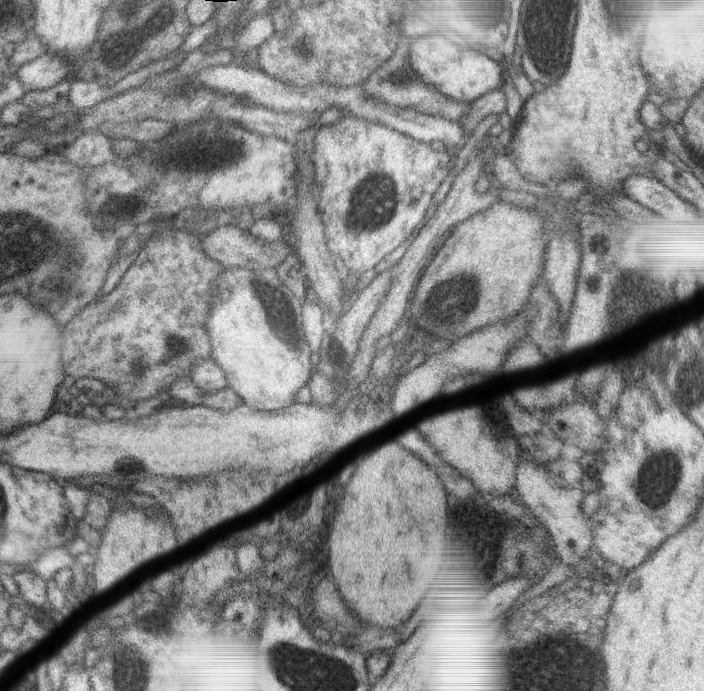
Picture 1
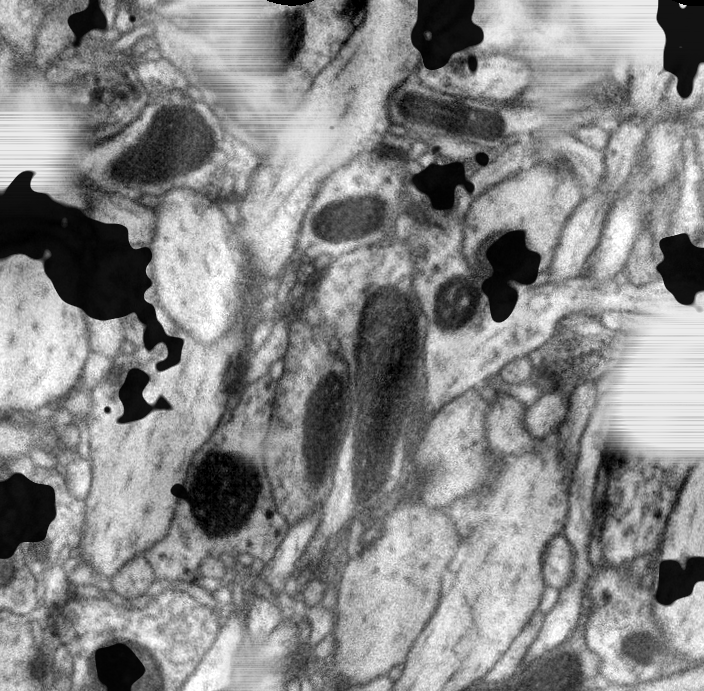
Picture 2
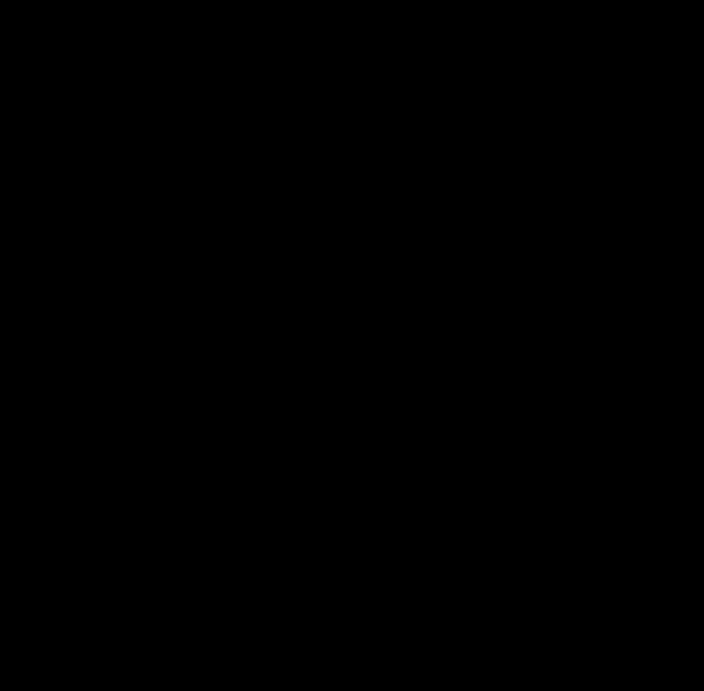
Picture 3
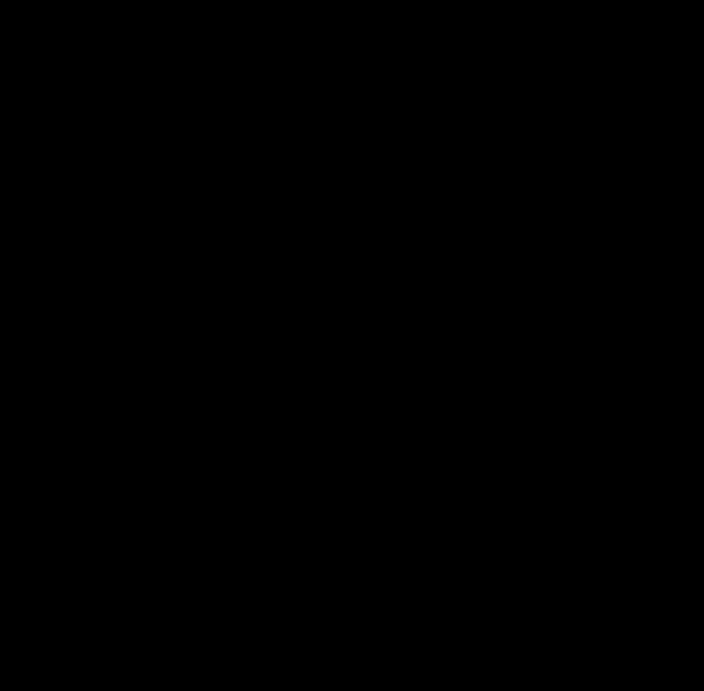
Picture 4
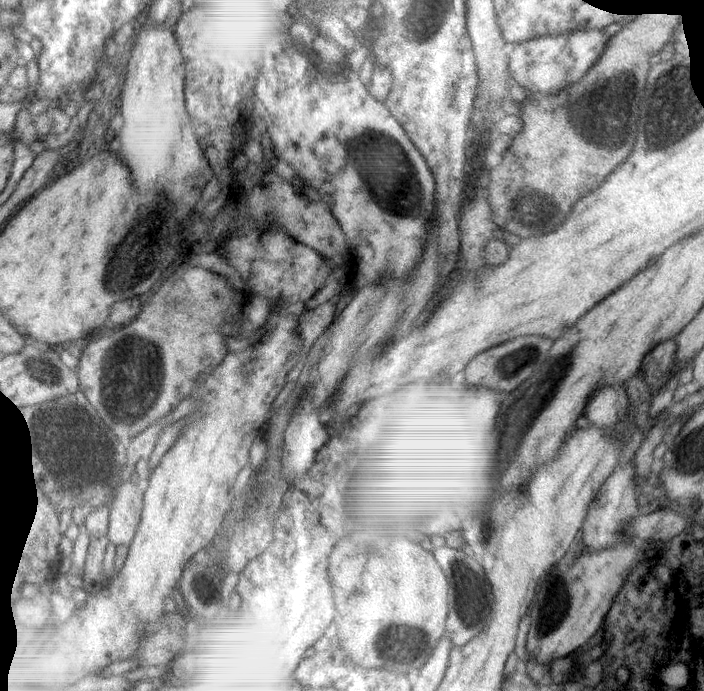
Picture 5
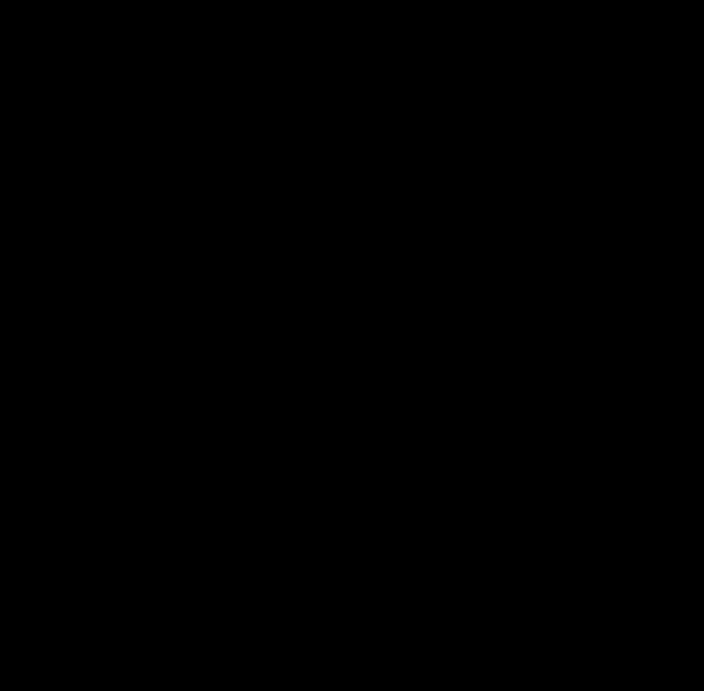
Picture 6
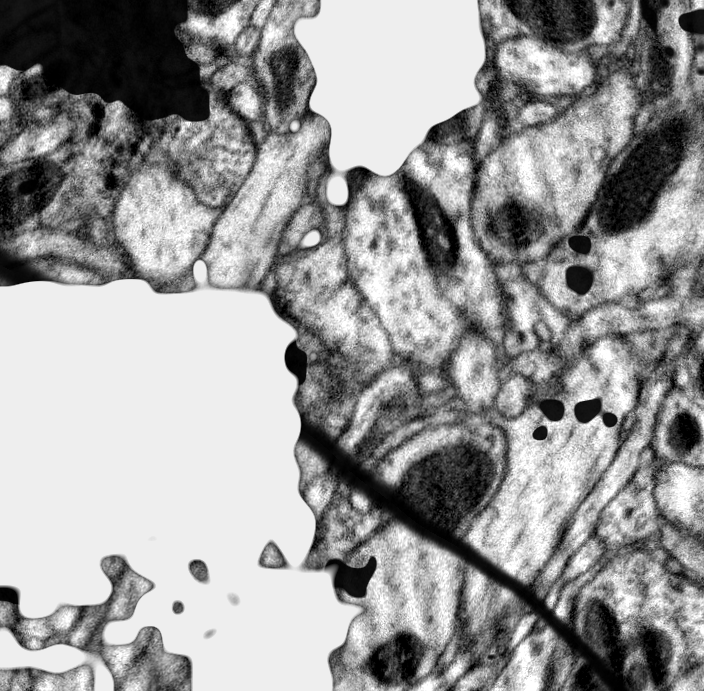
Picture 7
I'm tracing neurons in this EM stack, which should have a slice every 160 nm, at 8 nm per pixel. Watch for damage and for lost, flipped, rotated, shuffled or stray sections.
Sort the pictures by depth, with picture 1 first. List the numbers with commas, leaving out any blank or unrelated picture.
1, 2, 7, 5

